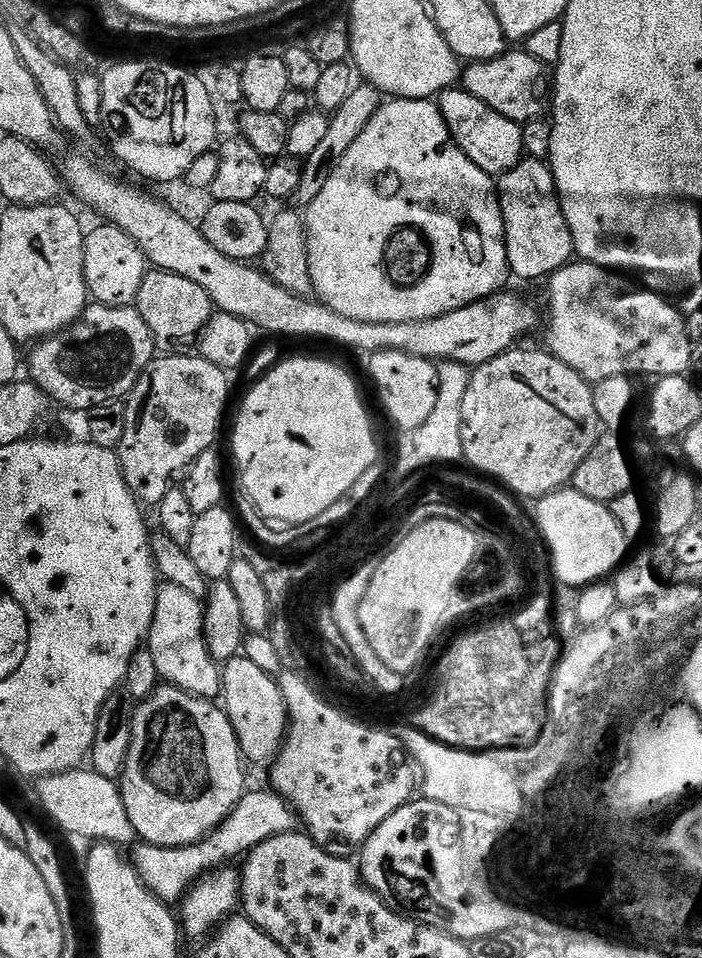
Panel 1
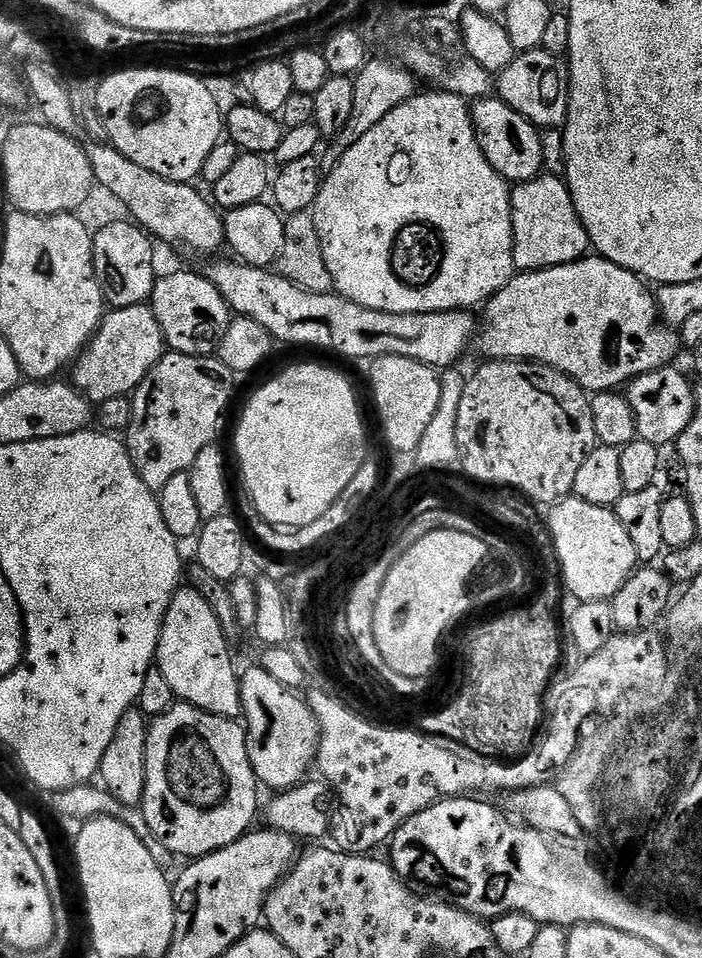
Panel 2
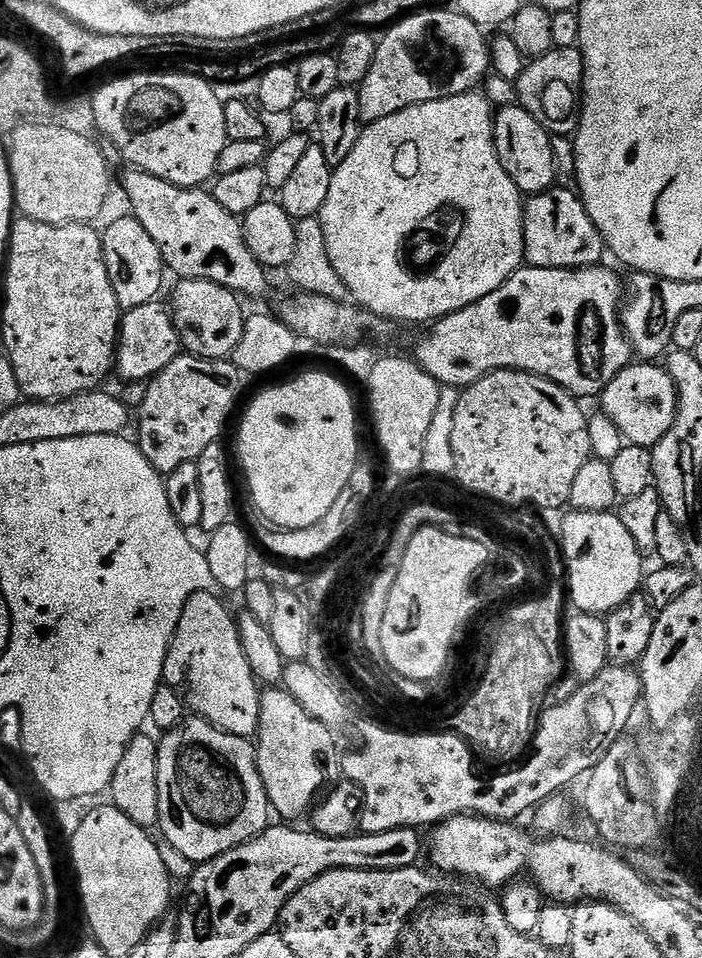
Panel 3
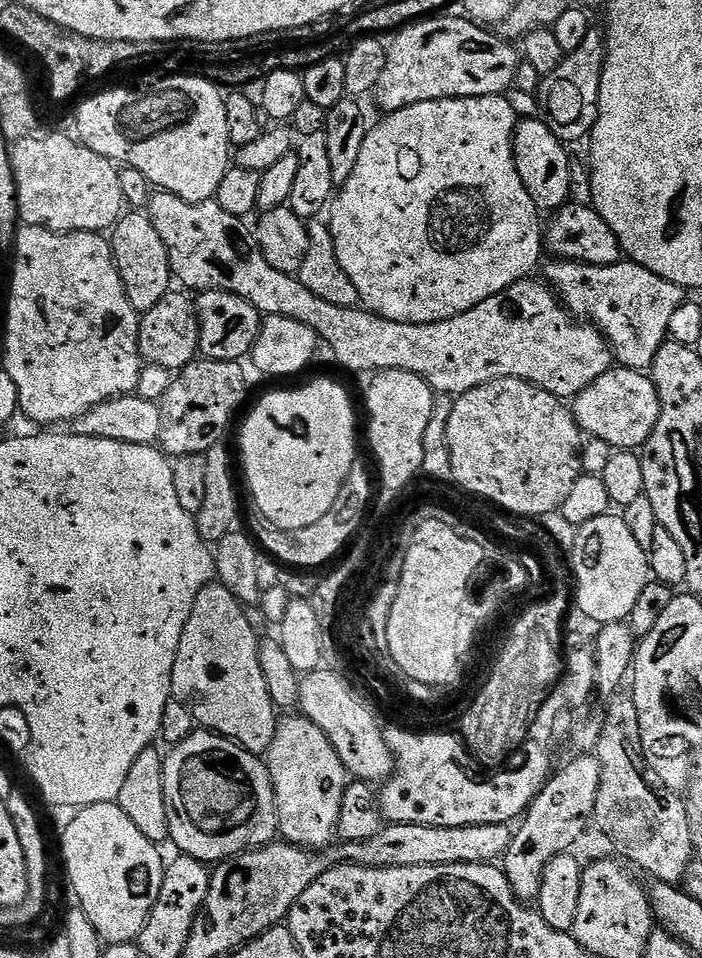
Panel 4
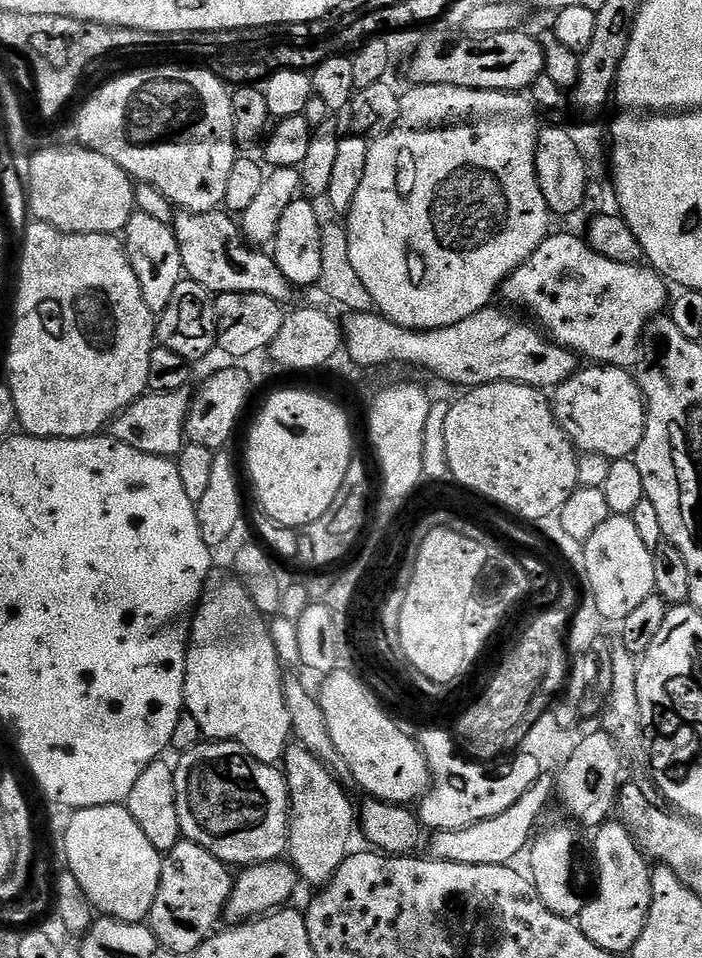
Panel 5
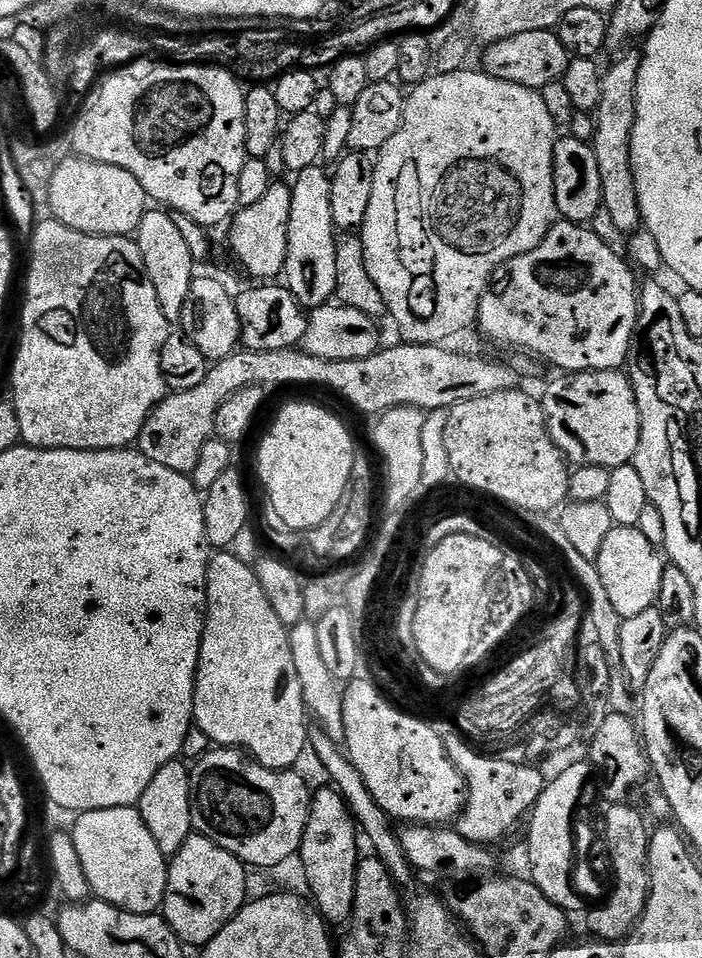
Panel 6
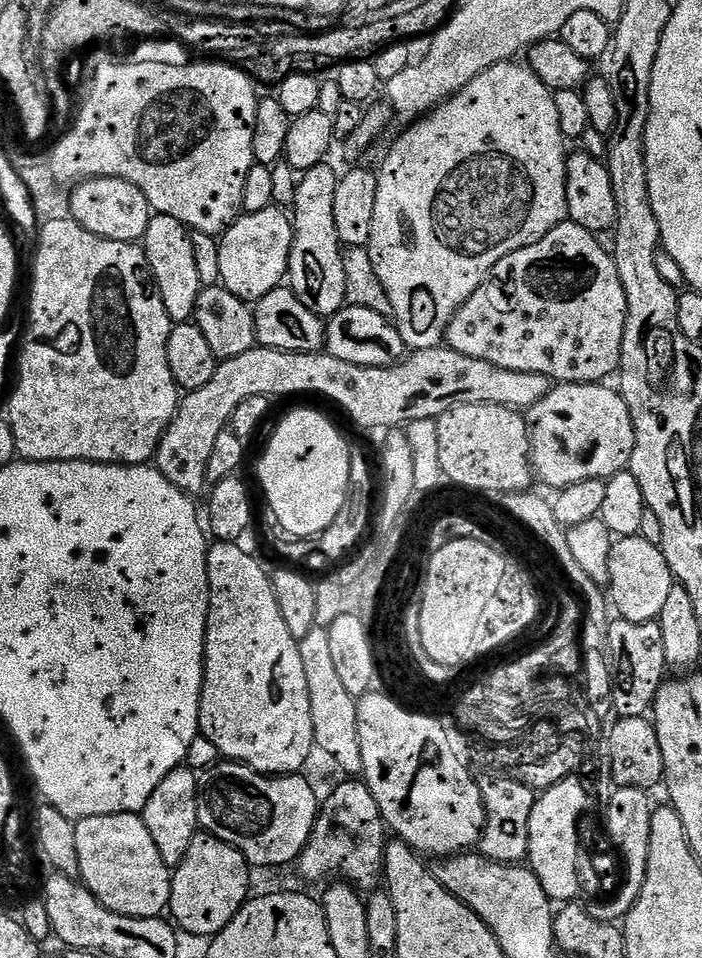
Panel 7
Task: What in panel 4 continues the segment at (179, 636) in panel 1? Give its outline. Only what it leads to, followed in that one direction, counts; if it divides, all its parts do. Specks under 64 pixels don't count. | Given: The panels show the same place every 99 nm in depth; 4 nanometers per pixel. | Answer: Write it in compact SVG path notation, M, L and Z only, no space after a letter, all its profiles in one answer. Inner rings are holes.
M219 582L207 584L186 618L186 630L182 630L182 642L178 642L178 658L174 662L172 675L172 694L196 719L201 729L217 732L228 740L243 746L248 752L267 753L274 738L278 709L272 701L268 689L268 679L264 673L264 662L260 659L261 637L258 630L250 624L244 613L245 605Z

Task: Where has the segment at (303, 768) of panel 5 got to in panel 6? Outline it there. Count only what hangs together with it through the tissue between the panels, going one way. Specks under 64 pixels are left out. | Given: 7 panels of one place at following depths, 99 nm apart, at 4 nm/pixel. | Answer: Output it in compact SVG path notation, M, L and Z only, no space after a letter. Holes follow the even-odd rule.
M324 786L313 793L307 828L300 842L299 855L310 883L313 905L327 923L347 923L351 919L358 854L358 828L339 792Z

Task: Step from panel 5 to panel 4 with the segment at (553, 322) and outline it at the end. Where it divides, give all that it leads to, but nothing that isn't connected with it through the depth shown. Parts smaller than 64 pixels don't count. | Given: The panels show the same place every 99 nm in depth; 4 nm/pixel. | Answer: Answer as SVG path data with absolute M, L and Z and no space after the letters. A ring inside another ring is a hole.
M559 258L553 259L551 262L553 264L548 268L549 278L547 277L547 279L556 295L560 297L564 307L573 316L595 324L608 337L608 343L615 349L615 359L623 367L651 369L658 350L669 339L668 327L674 310L678 310L678 306L682 306L686 302L685 289L646 270L641 264L621 262L610 266L598 266L597 264L581 264L578 260L561 260Z

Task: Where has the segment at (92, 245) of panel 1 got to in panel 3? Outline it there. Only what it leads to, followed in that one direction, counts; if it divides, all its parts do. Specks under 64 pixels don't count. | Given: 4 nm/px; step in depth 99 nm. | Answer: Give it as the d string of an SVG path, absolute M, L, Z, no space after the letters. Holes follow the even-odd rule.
M120 216L108 229L103 229L104 257L106 270L110 274L110 286L114 286L114 294L118 298L121 309L127 310L146 306L146 302L157 299L161 294L160 287L164 284L166 269L162 250L154 243L154 238L138 222L135 216Z

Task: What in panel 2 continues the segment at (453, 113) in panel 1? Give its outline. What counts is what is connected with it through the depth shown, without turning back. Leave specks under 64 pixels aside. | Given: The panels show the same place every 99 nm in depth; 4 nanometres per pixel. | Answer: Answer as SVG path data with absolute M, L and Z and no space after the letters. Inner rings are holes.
M498 98L477 99L471 105L472 125L486 154L486 162L494 166L496 173L513 185L525 184L528 180L541 175L543 169L541 129L531 124L518 110L510 110L506 102Z

